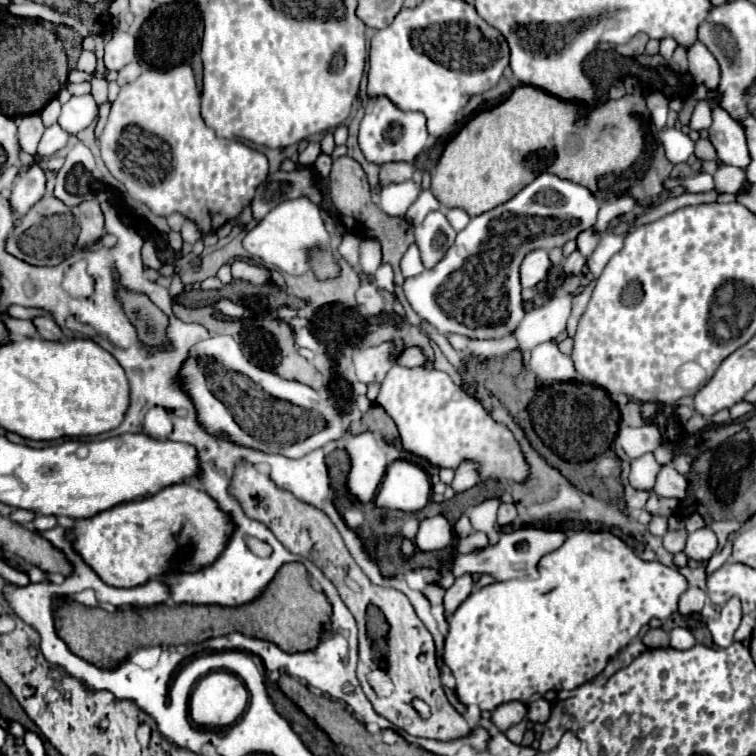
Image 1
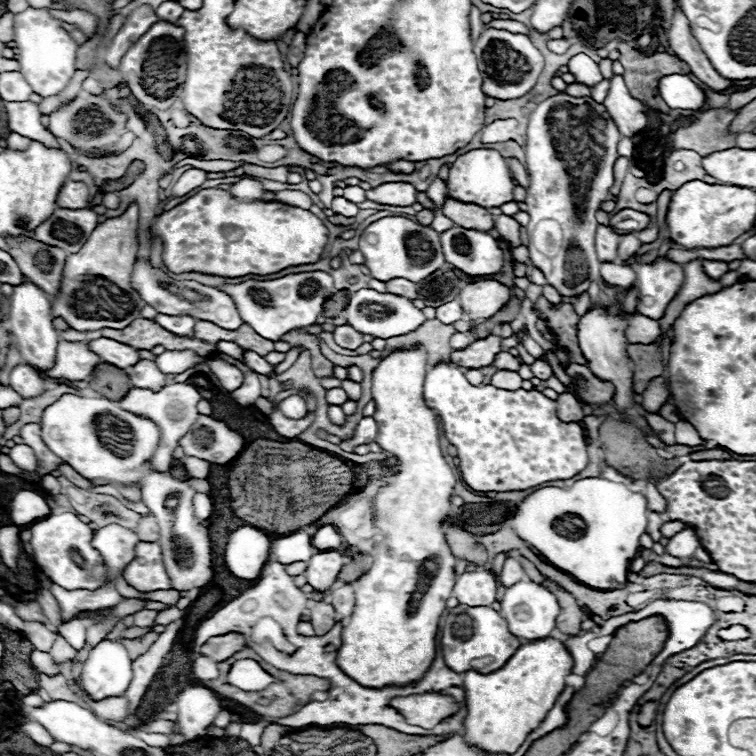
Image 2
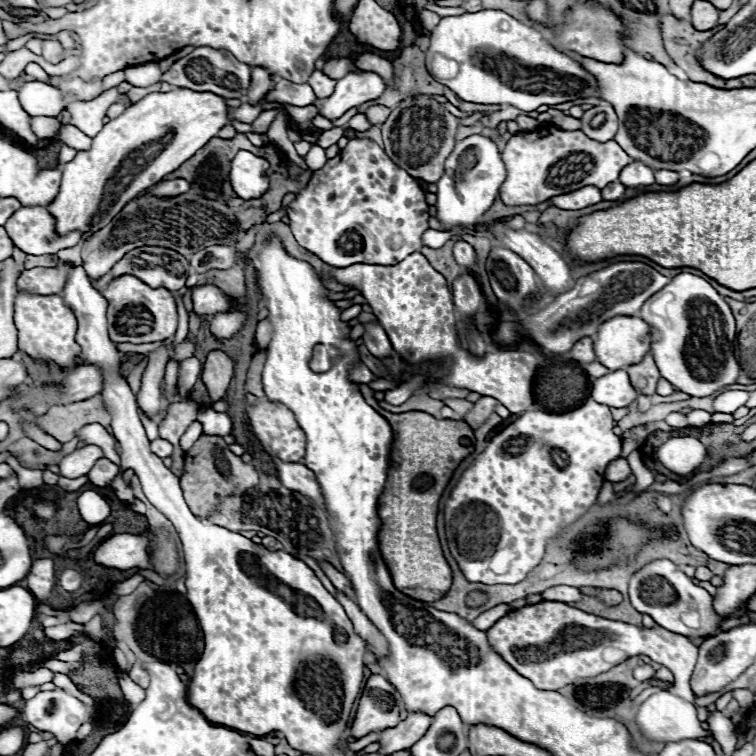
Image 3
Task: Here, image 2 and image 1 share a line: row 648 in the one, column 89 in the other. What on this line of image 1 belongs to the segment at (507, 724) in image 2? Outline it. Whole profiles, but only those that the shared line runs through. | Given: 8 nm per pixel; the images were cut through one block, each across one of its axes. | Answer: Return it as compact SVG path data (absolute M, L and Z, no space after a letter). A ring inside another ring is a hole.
M180 482L144 500L122 502L92 518L74 520L70 532L74 534L74 550L106 584L132 588L162 576L170 568L174 552L186 544L194 544L194 552L182 564L182 570L196 570L204 564L212 564L224 550L224 540L232 534L232 522L216 508L216 502L206 492Z

